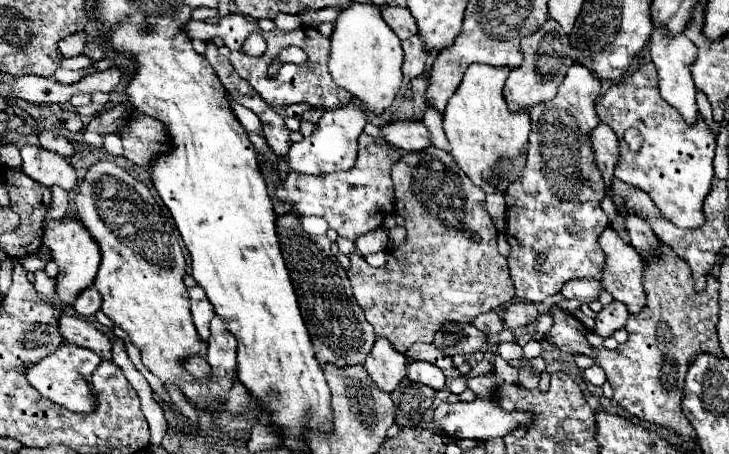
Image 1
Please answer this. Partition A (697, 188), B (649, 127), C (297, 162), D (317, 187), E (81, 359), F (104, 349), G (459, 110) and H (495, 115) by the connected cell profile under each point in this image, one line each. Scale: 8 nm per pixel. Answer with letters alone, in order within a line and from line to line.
A B
C
D
E
F
G H

